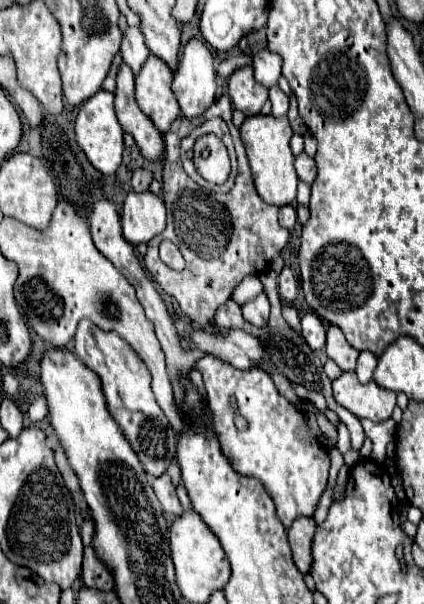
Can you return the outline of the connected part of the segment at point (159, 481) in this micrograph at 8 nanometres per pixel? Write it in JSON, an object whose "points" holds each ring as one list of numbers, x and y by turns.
{"points":[[163,474,163,476,159,476,159,478,153,480,153,490,155,490,155,494,157,494,163,510,169,516,181,516,185,512,183,506,181,506,181,502,179,502,179,498,177,498,177,494,175,494,175,486,171,484,171,480,169,480,167,474]]}

